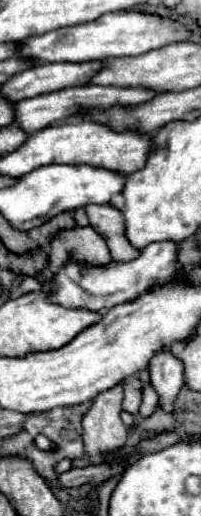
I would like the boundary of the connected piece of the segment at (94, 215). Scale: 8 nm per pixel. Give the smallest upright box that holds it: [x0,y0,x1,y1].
[85,205,139,261]

